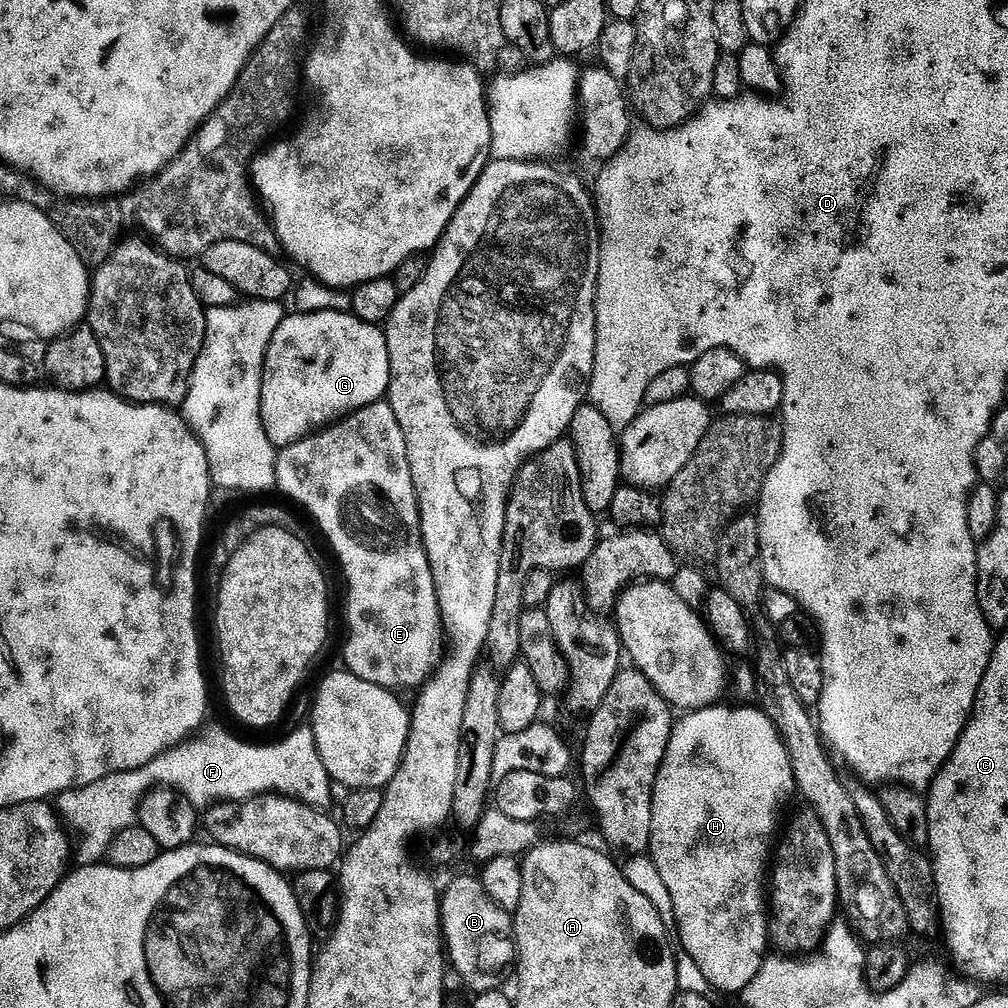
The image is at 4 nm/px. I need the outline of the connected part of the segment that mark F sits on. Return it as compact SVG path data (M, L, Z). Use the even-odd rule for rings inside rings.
M304 726L297 732L290 733L285 740L278 741L277 744L243 744L238 737L231 736L230 733L223 732L220 728L210 729L208 736L199 736L189 738L174 748L169 748L167 752L163 752L161 756L154 758L146 766L135 768L129 772L110 774L93 784L87 784L81 788L71 788L69 792L65 792L59 797L58 811L61 817L70 824L71 822L76 824L80 830L78 856L79 859L80 856L84 859L81 861L85 865L101 863L107 857L110 842L114 842L114 838L118 834L122 834L122 830L133 827L137 823L140 803L144 801L149 792L158 788L170 788L197 806L224 802L220 800L243 802L251 800L253 796L276 793L290 796L293 800L301 800L312 808L331 809L334 781L328 775L326 766L318 754L316 739L311 727Z

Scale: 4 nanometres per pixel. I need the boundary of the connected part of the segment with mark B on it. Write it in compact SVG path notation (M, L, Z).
M457 875L453 885L442 894L440 902L440 915L442 917L442 934L446 939L446 948L450 964L456 967L460 980L472 991L472 994L490 992L501 987L500 979L504 971L513 967L516 959L516 934L514 931L513 913L502 910L494 902L490 902L490 894L482 886L482 882L475 875Z

